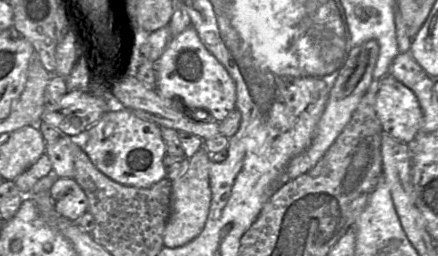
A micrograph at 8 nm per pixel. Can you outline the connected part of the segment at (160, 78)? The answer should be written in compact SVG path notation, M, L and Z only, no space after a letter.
M193 26L171 39L156 62L156 71L158 93L165 98L180 99L189 111L204 110L221 122L236 109L235 81L206 49Z

